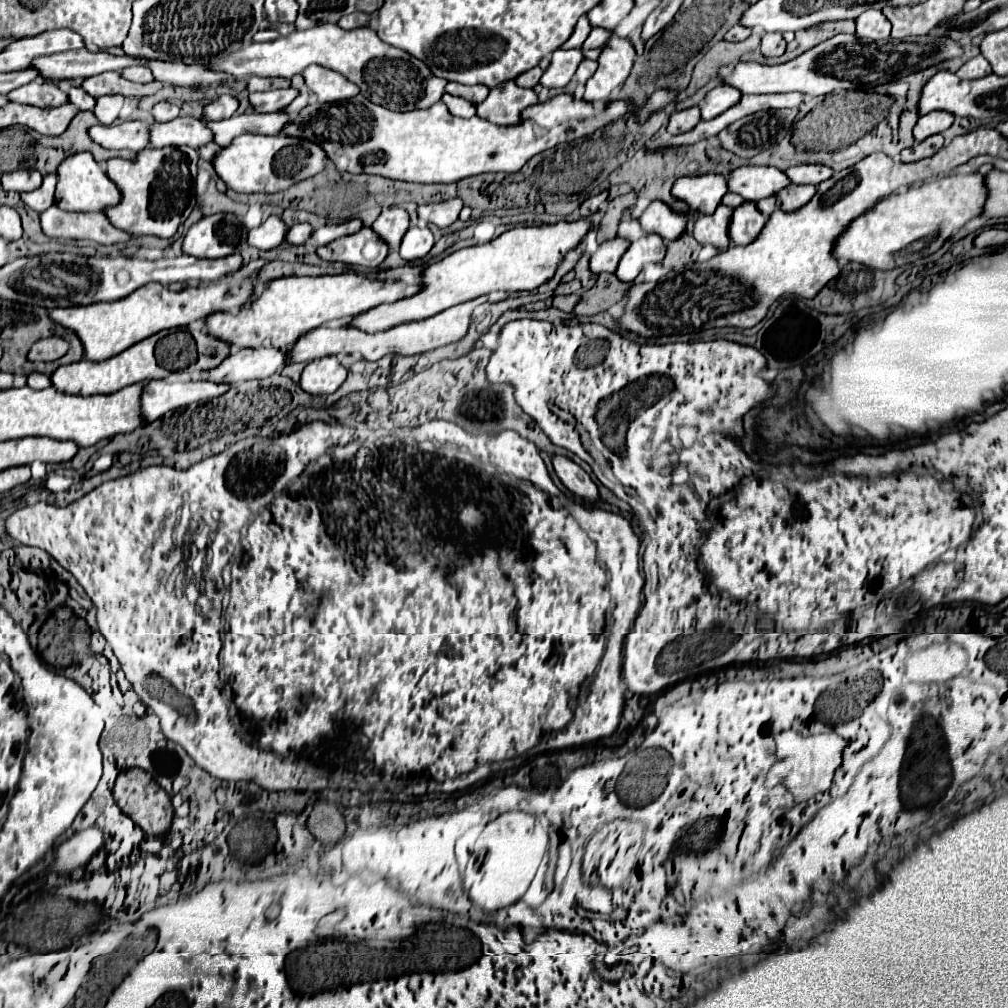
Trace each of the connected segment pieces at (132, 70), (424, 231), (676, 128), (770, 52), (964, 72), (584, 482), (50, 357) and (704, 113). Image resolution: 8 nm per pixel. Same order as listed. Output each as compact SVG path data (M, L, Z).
M129 67L129 69L123 69L121 71L121 77L129 79L129 81L135 81L135 83L149 83L149 81L153 81L151 71L145 69L145 67Z
M409 227L403 243L401 243L401 257L405 261L415 261L425 257L433 247L433 233L429 227Z
M691 107L691 109L683 109L671 115L669 125L667 125L667 133L669 135L679 135L685 131L691 131L695 125L699 123L699 107Z
M767 33L761 39L761 53L765 57L779 57L785 53L785 39L781 33Z
M977 55L971 61L967 61L955 75L959 79L981 79L981 77L987 77L989 73L991 73L989 61L983 59L983 55Z
M553 455L553 467L555 467L555 473L557 477L561 479L561 483L575 495L575 497L581 497L589 503L597 501L599 493L597 493L597 487L595 483L591 481L591 477L577 465L573 463L571 459L567 457L559 457L559 455Z
M47 337L47 339L37 341L31 347L27 359L29 361L57 361L67 351L69 351L69 343L63 337Z
M719 85L713 91L705 95L705 101L701 103L701 121L713 119L715 115L721 115L725 109L733 107L741 99L741 93L733 87Z

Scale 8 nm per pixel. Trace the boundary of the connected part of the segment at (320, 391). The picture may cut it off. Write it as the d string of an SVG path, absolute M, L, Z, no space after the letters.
M323 357L309 363L301 375L301 389L309 395L331 395L347 379L347 369L335 357Z

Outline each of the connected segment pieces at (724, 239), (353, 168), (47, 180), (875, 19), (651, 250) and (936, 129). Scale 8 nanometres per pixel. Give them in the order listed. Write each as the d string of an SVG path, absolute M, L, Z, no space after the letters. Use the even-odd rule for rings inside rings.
M719 205L713 215L701 215L695 221L693 227L693 237L701 245L713 245L717 249L729 247L729 219L733 215L731 207Z
M311 95L309 103L293 115L279 133L321 143L325 155L329 155L329 161L333 161L335 169L341 173L379 175L407 183L455 183L481 173L515 173L533 155L551 149L557 143L589 135L625 115L629 107L631 103L627 101L615 101L607 109L595 109L579 97L557 95L527 107L521 125L499 127L481 117L453 117L443 101L427 111L395 113L373 105L363 95L323 105Z
M43 175L43 183L39 189L33 189L29 193L21 193L21 201L31 207L33 211L41 213L47 207L53 205L53 195L55 195L55 183L57 183L57 175Z
M869 9L865 13L861 13L855 19L855 27L857 27L857 35L861 39L869 39L869 41L879 41L879 39L887 39L891 33L891 23L887 21L887 17L877 11L877 9Z
M643 235L633 241L625 255L619 261L615 271L617 279L623 283L631 283L647 263L659 263L665 257L665 243L659 235Z
M933 111L929 115L919 117L917 125L913 127L913 137L919 143L919 141L927 139L933 133L941 133L941 131L949 129L951 123L953 123L953 115L951 113L947 113L947 111Z

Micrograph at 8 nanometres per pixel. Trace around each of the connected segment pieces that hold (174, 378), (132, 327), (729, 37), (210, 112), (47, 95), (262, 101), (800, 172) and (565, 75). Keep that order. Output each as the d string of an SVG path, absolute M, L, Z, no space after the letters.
M187 371L171 373L161 380L151 380L145 385L141 397L141 411L145 421L155 421L167 411L179 409L193 401L221 397L231 389L225 383L213 383L207 380L193 380Z
M267 259L251 261L249 265L243 265L233 275L227 275L221 281L213 281L211 285L197 287L197 289L187 287L183 291L169 291L167 287L159 283L149 283L141 287L139 291L133 291L129 297L113 301L113 303L91 303L85 307L55 309L51 311L51 319L77 333L77 337L81 339L85 347L85 359L105 361L129 349L131 345L155 335L157 331L185 327L217 311L241 309L245 303L249 303L249 299L253 299L253 291L255 291L253 279L259 275L259 271L267 263L269 263Z
M735 25L735 27L731 27L729 29L729 33L725 35L725 41L745 41L747 37L751 35L751 29L747 29L747 27L741 27L741 25Z
M221 95L217 101L205 107L205 119L229 119L239 107L239 101L233 95Z
M31 81L29 85L23 85L7 93L7 101L37 105L37 107L57 107L67 103L67 93L61 91L51 81Z
M287 87L279 91L265 91L265 93L251 93L249 103L255 113L285 113L283 109L299 95L299 91Z
M797 165L787 169L785 175L797 185L819 185L821 181L833 177L833 169L825 165Z
M557 49L551 57L551 65L549 69L543 73L541 77L541 85L547 89L561 89L565 87L571 77L577 71L577 65L583 61L585 57L581 55L581 49Z

